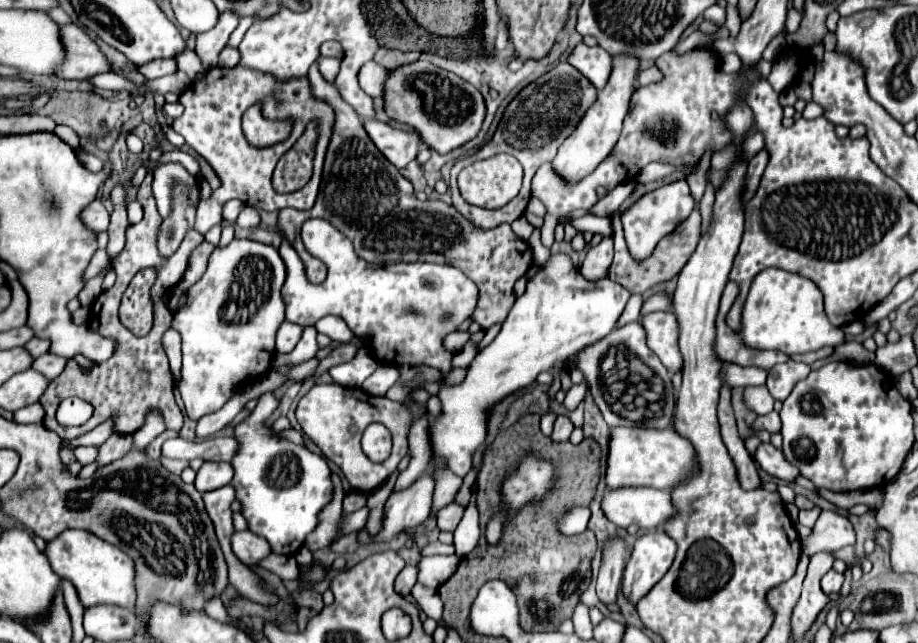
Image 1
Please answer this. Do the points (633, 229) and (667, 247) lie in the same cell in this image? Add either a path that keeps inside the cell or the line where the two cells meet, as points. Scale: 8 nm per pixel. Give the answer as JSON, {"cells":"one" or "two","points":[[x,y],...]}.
{"cells":"two","points":[[620,216],[628,252],[638,262],[649,258],[654,253],[658,242],[668,236]]}

